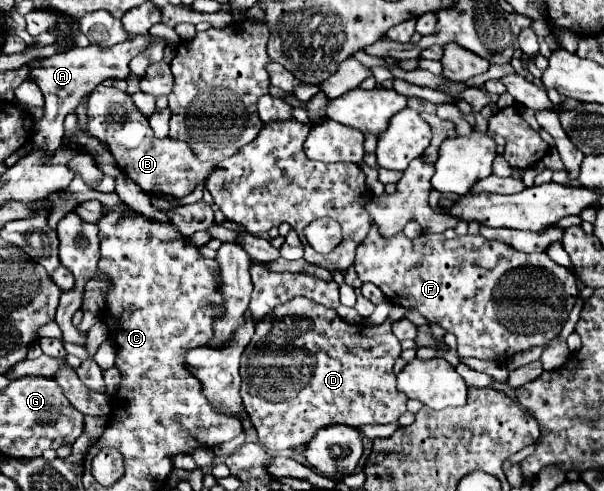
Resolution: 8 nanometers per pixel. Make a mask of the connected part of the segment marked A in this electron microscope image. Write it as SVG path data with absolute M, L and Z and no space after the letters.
M134 37L130 41L118 43L114 47L74 47L66 53L56 53L52 57L46 57L42 61L30 61L28 63L28 75L36 85L42 89L46 97L44 117L34 125L34 133L30 137L32 149L48 149L48 153L56 153L56 149L62 147L64 137L64 117L68 113L74 113L80 99L90 93L98 83L104 79L126 79L126 67L130 59L134 59L138 53L142 53L150 45L152 37Z

